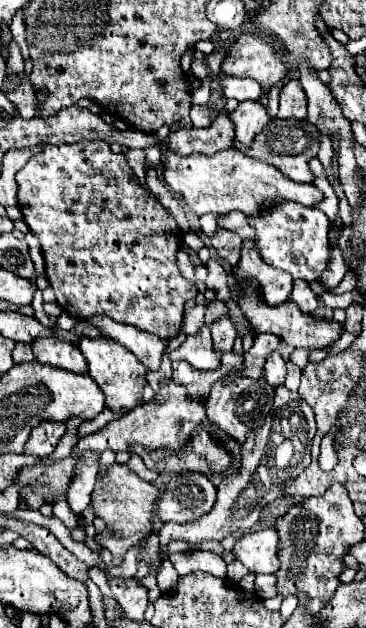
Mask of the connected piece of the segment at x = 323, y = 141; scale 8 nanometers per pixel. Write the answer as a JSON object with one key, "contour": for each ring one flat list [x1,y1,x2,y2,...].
{"contour":[[319,132,319,150,318,150,317,158,322,163,326,171,327,178,332,186,334,180,336,179,336,174,334,173,331,166,331,160,333,154,334,151,330,139,327,138,327,136,325,136,324,134,321,134,321,132]]}

